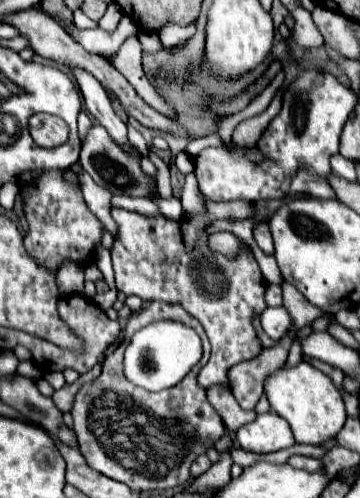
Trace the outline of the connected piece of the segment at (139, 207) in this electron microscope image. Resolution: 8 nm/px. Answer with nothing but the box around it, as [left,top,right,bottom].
[113,195,157,217]

